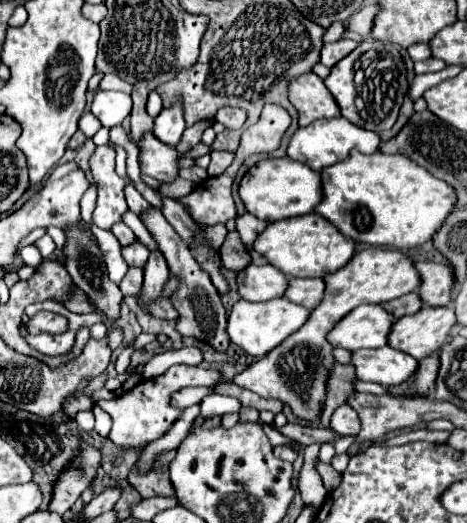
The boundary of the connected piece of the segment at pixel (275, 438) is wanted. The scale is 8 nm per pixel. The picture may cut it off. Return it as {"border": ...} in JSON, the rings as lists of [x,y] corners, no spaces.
{"border":[[[258,421],[260,423],[260,427],[266,431],[266,437],[270,439],[270,443],[272,445],[288,445],[288,437],[284,437],[284,435],[280,435],[274,427],[270,427],[270,425],[266,425],[266,423],[262,423],[262,421]]]}

